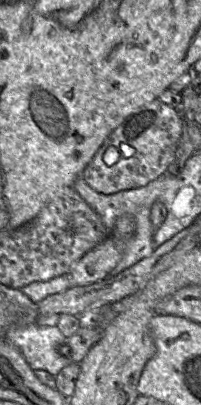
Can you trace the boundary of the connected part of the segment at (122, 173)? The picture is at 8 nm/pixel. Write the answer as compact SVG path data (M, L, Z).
M155 99L113 130L83 170L82 178L104 195L143 187L167 173L168 166L176 159L183 130L184 118L179 110Z

